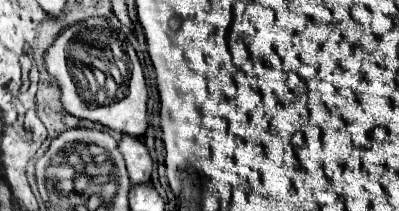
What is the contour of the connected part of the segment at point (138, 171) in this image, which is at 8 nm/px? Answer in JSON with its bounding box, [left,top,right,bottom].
[120,134,152,184]

